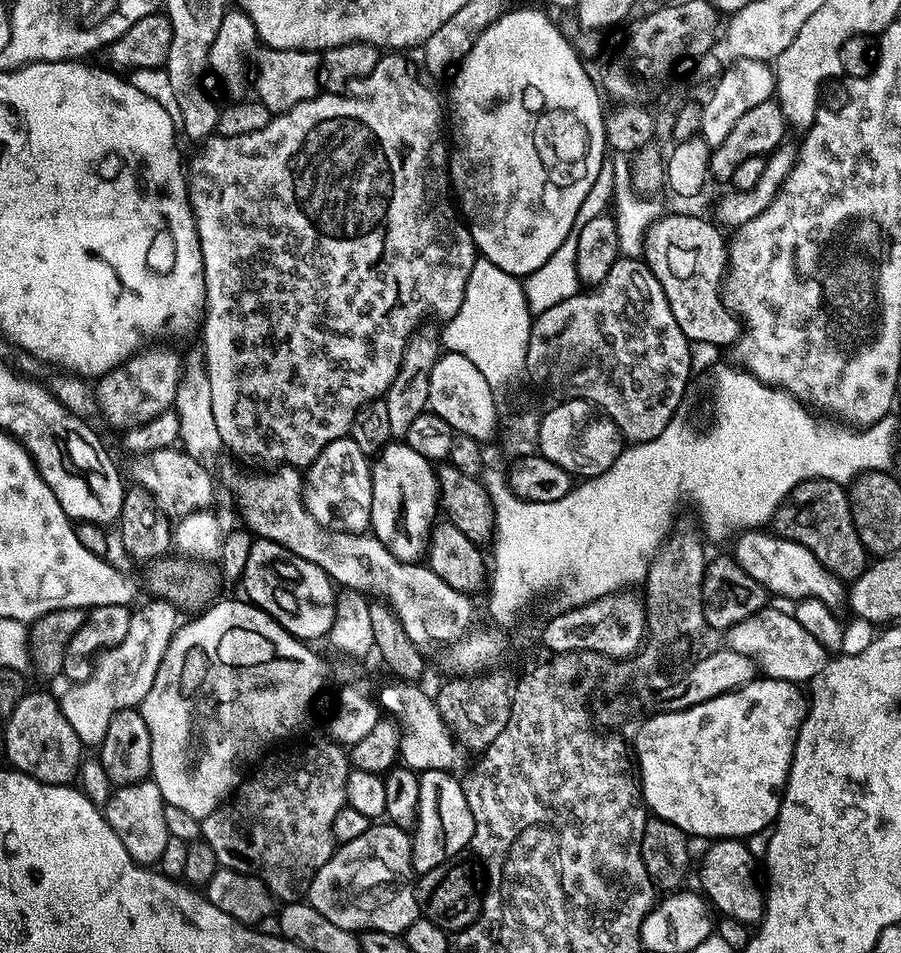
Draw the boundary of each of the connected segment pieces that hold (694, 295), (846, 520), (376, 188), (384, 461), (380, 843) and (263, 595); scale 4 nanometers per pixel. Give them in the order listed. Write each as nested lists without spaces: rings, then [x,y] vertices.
[[[672,214],[664,218],[659,217],[649,225],[645,233],[644,250],[642,253],[645,264],[658,278],[667,301],[670,302],[671,313],[682,332],[691,343],[710,344],[712,346],[725,346],[726,348],[735,345],[737,342],[732,336],[741,337],[742,324],[739,317],[732,312],[724,316],[728,306],[722,299],[721,288],[716,285],[716,280],[724,280],[728,270],[728,240],[722,236],[723,231],[713,224],[698,216],[688,214]]]
[[[805,480],[774,517],[774,532],[810,550],[821,566],[828,568],[840,581],[851,582],[864,573],[870,563],[870,553],[862,546],[845,485],[833,480]]]
[[[384,54],[374,66],[370,77],[371,83],[376,85],[372,88],[369,96],[348,96],[349,94],[321,94],[312,100],[302,102],[291,108],[289,112],[281,112],[273,115],[268,125],[256,133],[242,134],[240,137],[224,137],[213,135],[203,145],[204,150],[200,157],[190,164],[190,185],[188,197],[192,201],[193,215],[196,217],[196,233],[200,235],[200,257],[204,263],[204,303],[206,311],[202,316],[204,324],[204,338],[202,345],[205,352],[205,366],[211,385],[211,405],[213,406],[215,425],[218,426],[219,437],[223,447],[234,455],[241,456],[244,460],[257,460],[260,464],[276,464],[275,466],[287,466],[297,470],[304,470],[322,454],[322,450],[336,439],[347,437],[352,430],[352,423],[364,404],[372,400],[381,399],[387,393],[388,387],[394,382],[398,370],[402,366],[402,354],[408,345],[408,339],[421,325],[424,314],[433,312],[436,316],[447,318],[458,314],[458,306],[462,306],[462,298],[466,294],[466,282],[470,282],[470,270],[474,270],[474,262],[478,258],[476,243],[468,232],[468,225],[458,215],[457,205],[450,195],[450,144],[446,139],[446,116],[440,113],[442,100],[435,96],[418,77],[412,73],[408,60],[404,54]]]
[[[389,442],[371,461],[373,510],[370,532],[395,558],[419,561],[425,555],[440,502],[433,461],[422,458],[406,442]]]
[[[376,822],[368,827],[364,834],[352,841],[341,843],[332,857],[318,870],[312,879],[306,897],[307,903],[334,922],[334,926],[342,926],[342,930],[350,930],[357,934],[366,932],[394,932],[403,934],[415,920],[421,919],[422,900],[416,897],[417,873],[412,871],[413,837],[405,829],[391,822]]]
[[[261,538],[253,539],[250,546],[250,556],[246,561],[245,572],[242,579],[244,586],[243,595],[257,608],[262,609],[268,616],[274,617],[291,636],[297,640],[313,642],[319,636],[327,637],[331,630],[332,623],[335,620],[335,604],[337,589],[331,577],[327,576],[323,570],[300,558],[297,554],[291,553],[290,550],[284,549],[278,542],[268,541]]]

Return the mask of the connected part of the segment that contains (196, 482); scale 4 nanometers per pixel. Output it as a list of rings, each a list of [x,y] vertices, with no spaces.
[[[179,447],[154,449],[152,452],[133,455],[128,464],[131,483],[152,495],[152,501],[165,517],[181,518],[192,512],[207,509],[212,500],[212,476],[205,465]]]

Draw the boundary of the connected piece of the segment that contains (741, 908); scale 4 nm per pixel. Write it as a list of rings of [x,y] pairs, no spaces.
[[[720,838],[704,852],[704,861],[700,864],[699,891],[706,897],[709,905],[721,917],[740,920],[749,926],[759,925],[764,918],[766,896],[756,885],[756,868],[752,865],[752,852],[740,838]]]

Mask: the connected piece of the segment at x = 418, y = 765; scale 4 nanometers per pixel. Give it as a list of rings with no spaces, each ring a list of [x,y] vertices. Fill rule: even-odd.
[[[395,682],[384,693],[379,693],[378,699],[385,713],[391,714],[401,725],[412,727],[412,736],[405,735],[401,739],[399,757],[409,769],[417,773],[426,770],[452,772],[455,764],[460,760],[460,748],[456,736],[453,735],[448,723],[442,718],[435,699],[428,696],[416,682]],[[393,712],[393,713],[390,713]],[[405,760],[405,761],[404,761]]]

